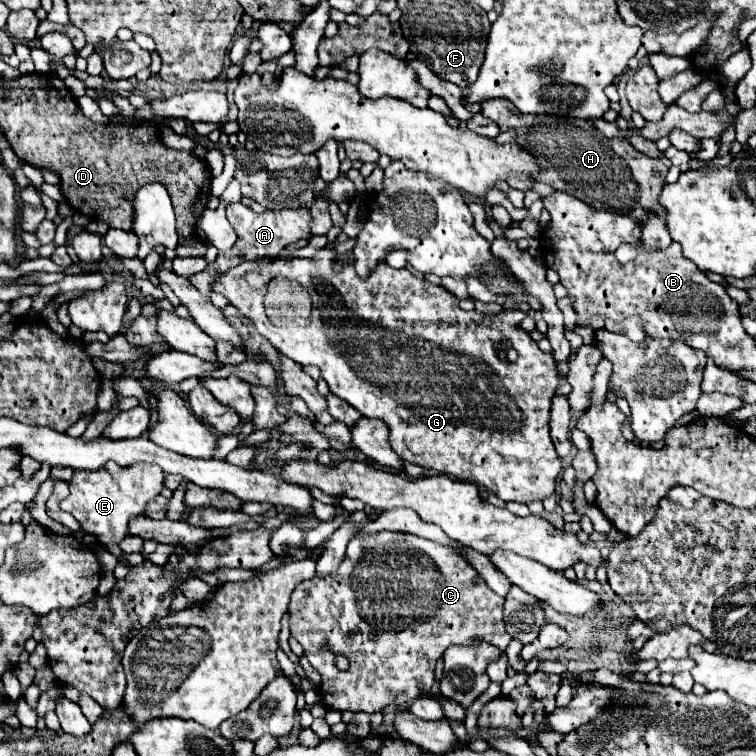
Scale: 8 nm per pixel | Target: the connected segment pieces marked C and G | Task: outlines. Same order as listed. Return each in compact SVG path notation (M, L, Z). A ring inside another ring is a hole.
M392 532L392 540L366 538L350 540L346 558L338 572L324 578L314 576L298 584L292 594L290 630L292 636L302 644L310 664L322 674L320 698L330 710L352 710L352 712L380 712L388 704L396 702L408 706L416 698L430 692L434 684L434 668L442 658L444 650L452 644L476 644L488 642L500 650L506 650L512 640L504 630L502 608L504 598L496 596L474 566L454 548L418 538L414 534ZM336 654L344 654L350 660L350 668L340 672L334 666Z
M328 252L316 254L314 258L286 256L286 258L276 258L276 260L266 260L266 262L242 262L238 266L226 270L212 284L212 292L220 292L222 296L226 296L232 306L236 306L248 320L254 322L256 330L264 338L268 338L278 352L296 360L302 366L316 364L322 372L322 378L328 382L328 388L332 394L346 400L362 416L384 420L390 430L390 436L388 436L390 446L402 460L406 460L410 464L418 464L426 470L436 470L438 474L452 476L456 480L468 480L472 484L486 486L504 502L514 500L514 502L528 504L532 500L544 500L554 494L556 478L562 470L562 464L560 464L560 458L558 458L554 444L550 440L548 420L550 420L552 396L554 396L560 380L558 380L558 370L556 370L556 362L554 362L552 354L542 352L538 348L538 344L532 340L532 336L520 328L522 321L528 316L527 312L508 310L495 316L486 316L475 310L460 310L458 298L452 292L448 292L444 286L430 284L426 278L416 278L406 268L394 270L388 264L380 264L370 274L368 282L362 282L356 276L354 268L348 264L344 264L340 272L334 272L334 262L332 262L332 258L328 258Z

